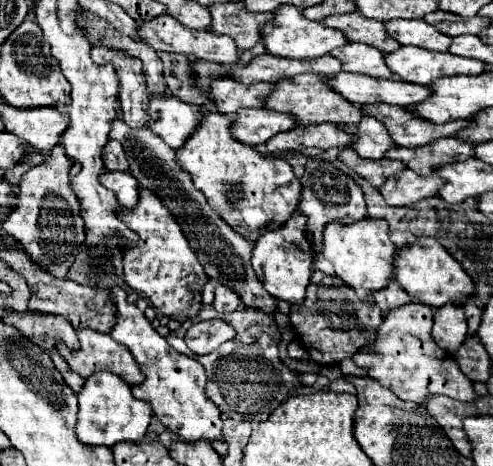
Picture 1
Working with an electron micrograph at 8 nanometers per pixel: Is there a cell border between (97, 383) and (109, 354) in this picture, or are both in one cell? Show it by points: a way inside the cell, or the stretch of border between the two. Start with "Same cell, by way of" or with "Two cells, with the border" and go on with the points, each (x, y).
Two cells, with the border (85, 379), (90, 377), (95, 371), (110, 371), (121, 377), (130, 386)

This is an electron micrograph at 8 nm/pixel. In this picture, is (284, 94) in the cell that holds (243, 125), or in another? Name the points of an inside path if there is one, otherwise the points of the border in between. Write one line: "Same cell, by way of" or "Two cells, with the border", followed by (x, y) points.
Two cells, with the border (265, 106), (267, 109), (272, 109), (273, 111), (280, 111), (281, 113), (290, 113), (292, 116), (295, 116), (296, 120), (298, 121), (298, 126)

